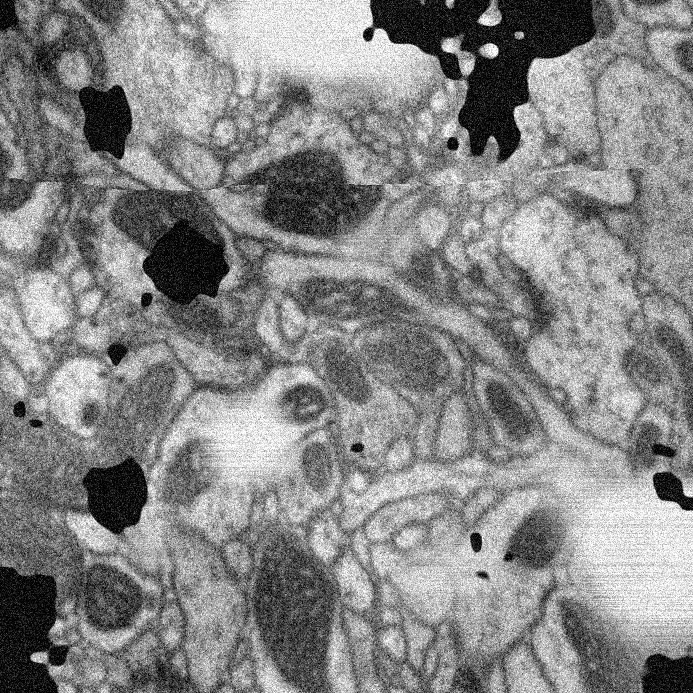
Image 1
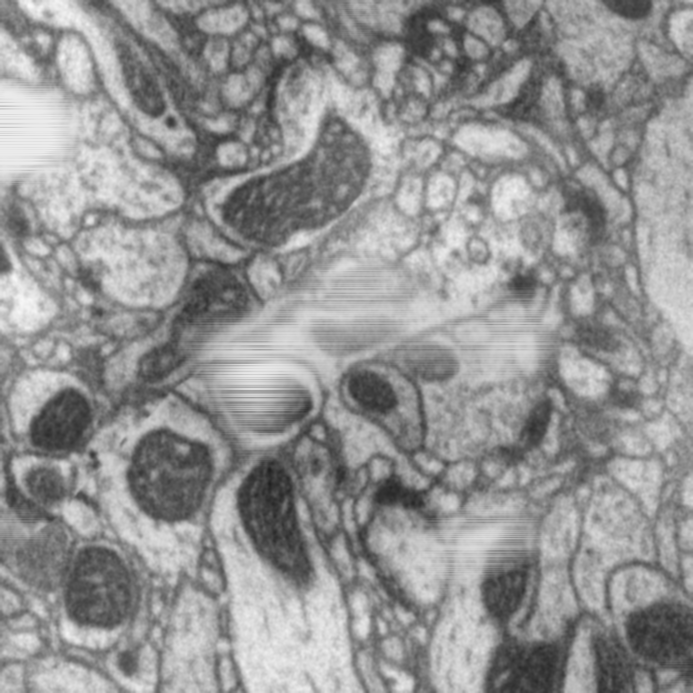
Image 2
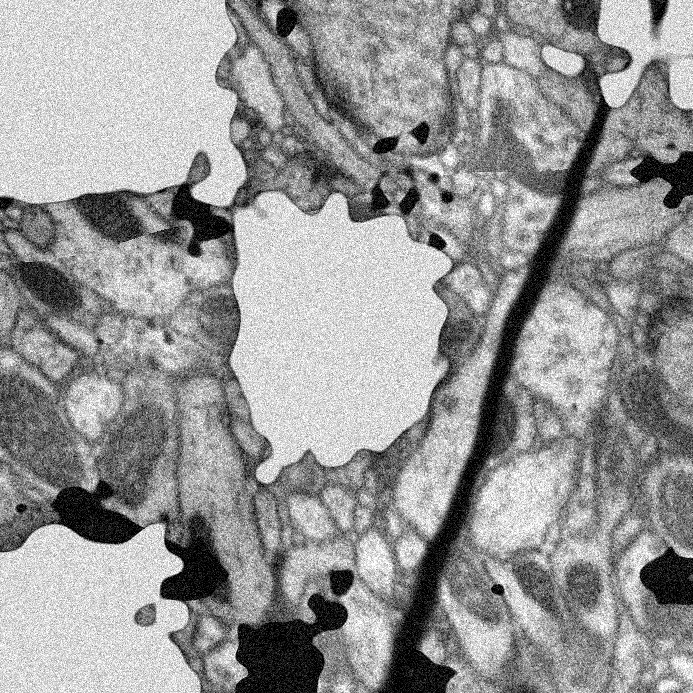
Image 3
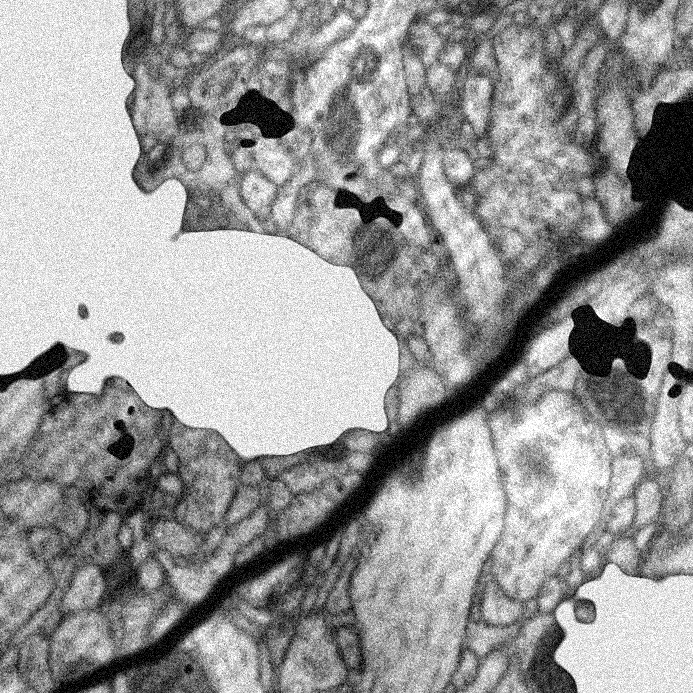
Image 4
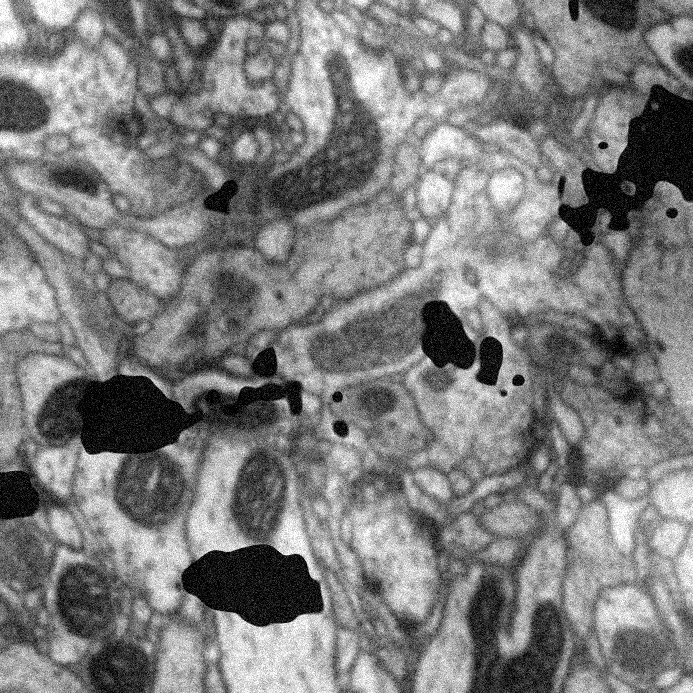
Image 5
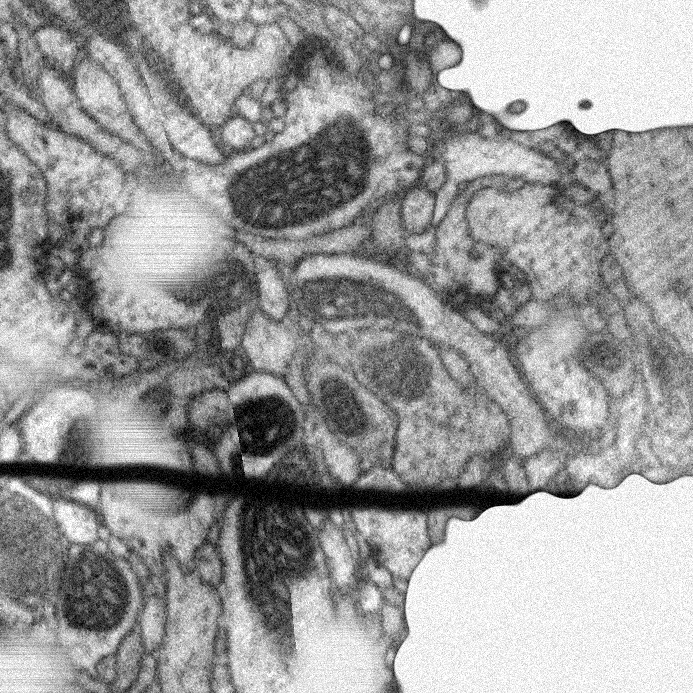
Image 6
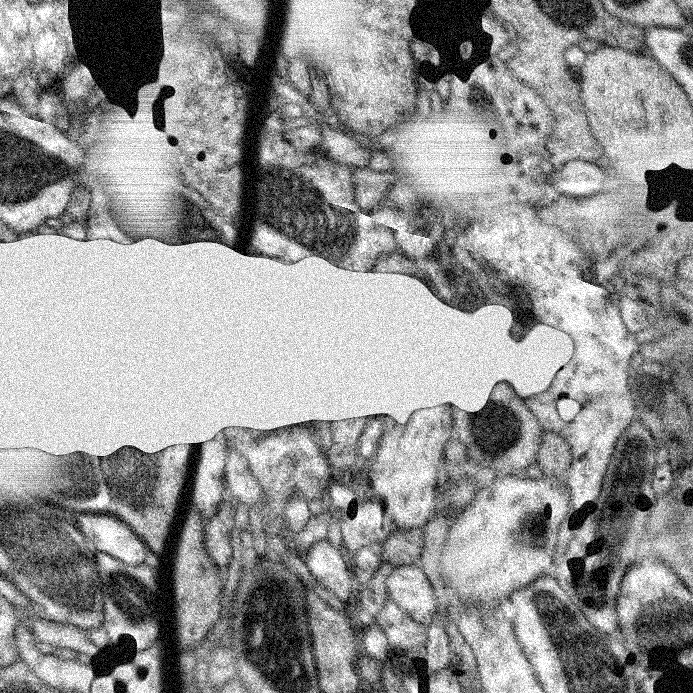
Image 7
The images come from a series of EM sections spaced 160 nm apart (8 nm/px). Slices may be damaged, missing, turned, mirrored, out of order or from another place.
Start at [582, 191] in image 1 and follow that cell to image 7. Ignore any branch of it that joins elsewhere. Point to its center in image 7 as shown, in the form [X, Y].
[581, 179]

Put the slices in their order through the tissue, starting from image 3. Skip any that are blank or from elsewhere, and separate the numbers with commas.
3, 7, 1, 6, 2, 5, 4

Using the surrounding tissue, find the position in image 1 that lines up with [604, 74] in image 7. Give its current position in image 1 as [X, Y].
[612, 79]

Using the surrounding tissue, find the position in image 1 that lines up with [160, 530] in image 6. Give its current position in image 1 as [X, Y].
[173, 540]

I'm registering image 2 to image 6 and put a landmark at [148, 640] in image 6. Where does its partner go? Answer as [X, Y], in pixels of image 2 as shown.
[156, 632]

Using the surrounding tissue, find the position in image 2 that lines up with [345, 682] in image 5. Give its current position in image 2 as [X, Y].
[358, 670]

